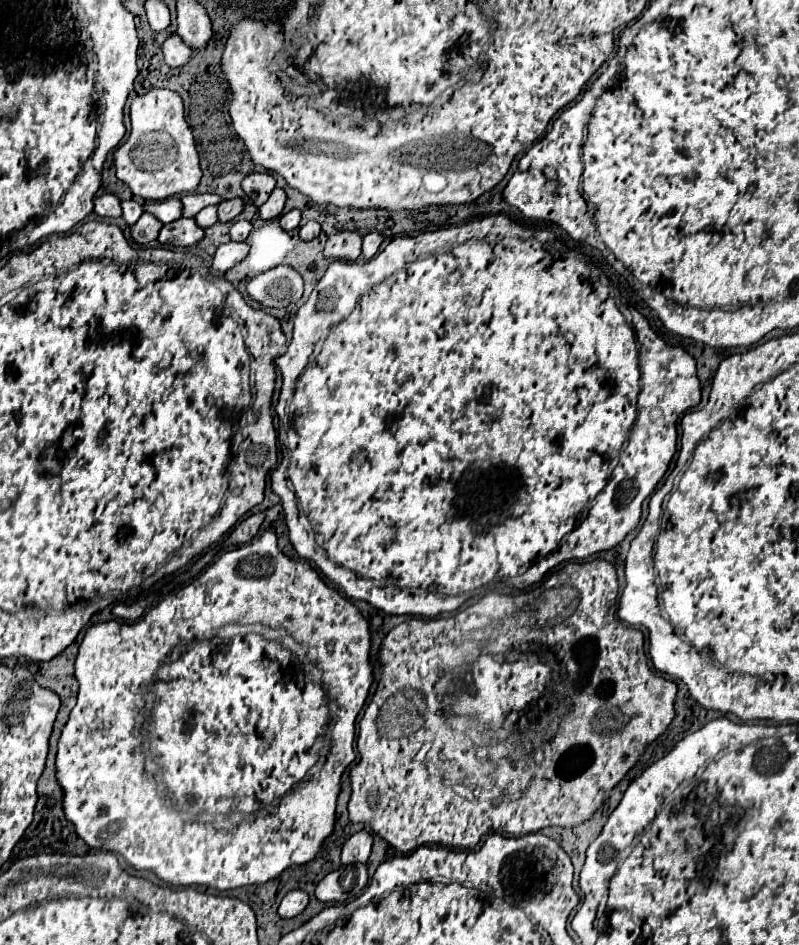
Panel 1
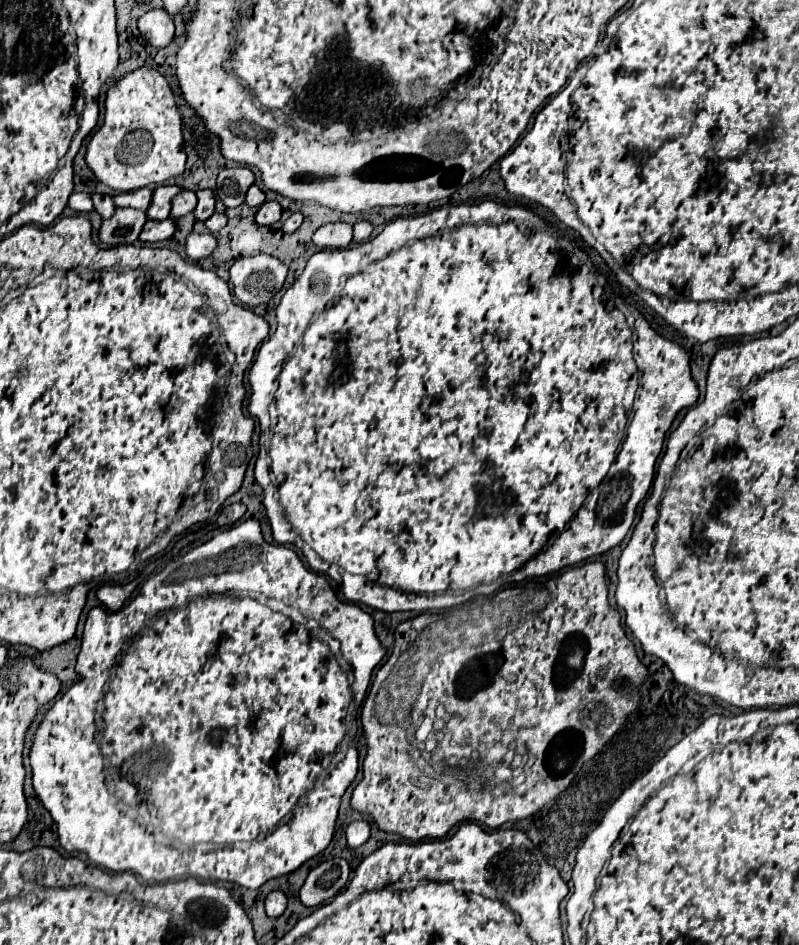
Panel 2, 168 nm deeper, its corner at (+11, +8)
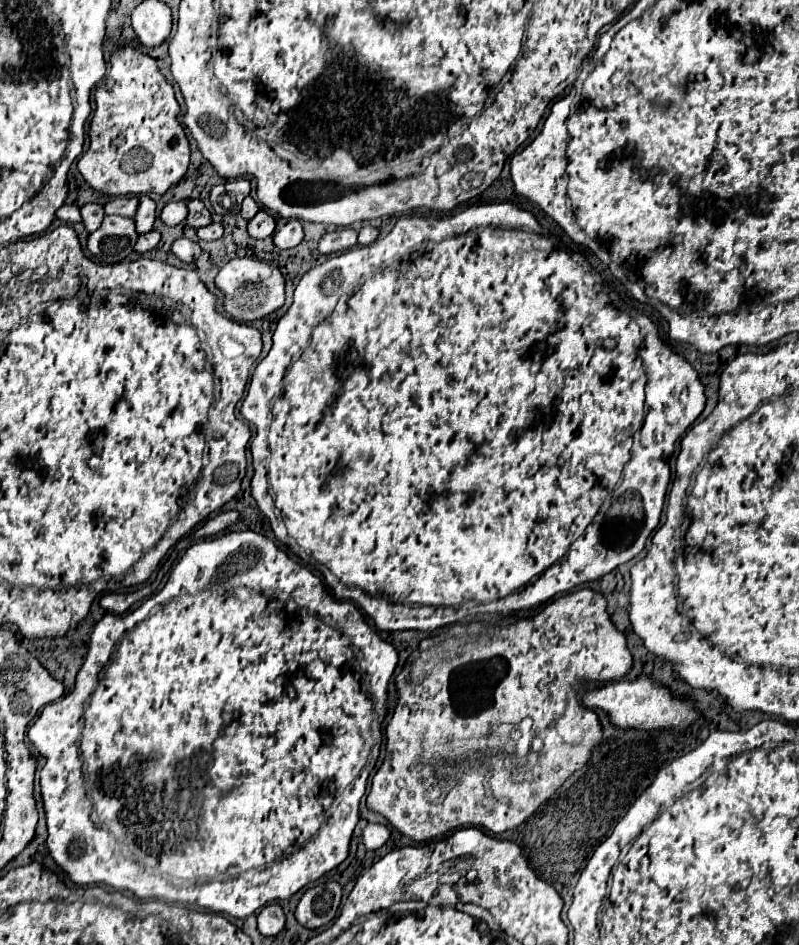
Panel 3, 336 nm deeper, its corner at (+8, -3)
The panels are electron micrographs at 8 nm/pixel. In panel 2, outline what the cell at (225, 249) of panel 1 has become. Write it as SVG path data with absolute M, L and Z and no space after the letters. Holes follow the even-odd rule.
M190 232L186 236L186 254L192 260L202 260L202 258L210 256L214 248L216 248L216 238L212 234L196 234L196 232Z

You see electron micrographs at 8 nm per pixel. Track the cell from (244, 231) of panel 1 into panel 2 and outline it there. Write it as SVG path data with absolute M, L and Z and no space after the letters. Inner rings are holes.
M214 212L204 224L206 224L206 228L208 228L208 232L218 232L218 230L222 230L224 226L226 226L226 222L228 222L228 218L224 216L224 214L218 214L218 212Z

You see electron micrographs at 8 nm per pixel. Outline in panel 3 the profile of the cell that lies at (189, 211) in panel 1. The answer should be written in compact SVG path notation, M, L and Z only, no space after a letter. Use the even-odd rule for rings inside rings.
M141 195L139 199L141 203L139 203L139 211L135 213L135 225L139 233L149 233L153 231L153 223L157 219L157 203L147 195Z

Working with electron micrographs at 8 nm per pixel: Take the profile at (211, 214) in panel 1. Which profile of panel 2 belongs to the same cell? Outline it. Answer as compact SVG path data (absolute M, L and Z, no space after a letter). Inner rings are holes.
M182 190L172 198L172 218L180 218L196 208L196 194L192 190Z

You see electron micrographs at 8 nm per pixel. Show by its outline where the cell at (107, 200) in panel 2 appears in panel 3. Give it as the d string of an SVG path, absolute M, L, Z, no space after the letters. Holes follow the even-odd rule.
M87 203L81 207L81 217L83 217L83 225L89 233L97 231L103 223L103 217L105 217L105 211L103 211L103 205L97 205L97 203Z

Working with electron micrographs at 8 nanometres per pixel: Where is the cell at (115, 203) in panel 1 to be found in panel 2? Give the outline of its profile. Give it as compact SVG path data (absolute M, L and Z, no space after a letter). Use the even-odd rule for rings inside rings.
M80 192L80 194L72 194L68 198L68 208L74 210L74 212L92 212L92 200L90 200L90 194L86 192Z

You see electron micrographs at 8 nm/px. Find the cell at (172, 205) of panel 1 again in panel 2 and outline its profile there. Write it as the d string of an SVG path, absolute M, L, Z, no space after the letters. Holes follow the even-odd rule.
M138 188L132 192L116 194L112 200L114 200L116 208L136 208L136 210L146 212L150 206L150 200L152 200L152 190L150 188Z

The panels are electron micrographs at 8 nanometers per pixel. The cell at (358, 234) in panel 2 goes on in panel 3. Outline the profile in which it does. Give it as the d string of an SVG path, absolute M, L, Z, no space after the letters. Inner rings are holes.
M365 225L365 227L359 231L359 245L369 245L369 243L373 243L373 241L377 239L377 235L379 235L379 231L377 231L375 227Z

